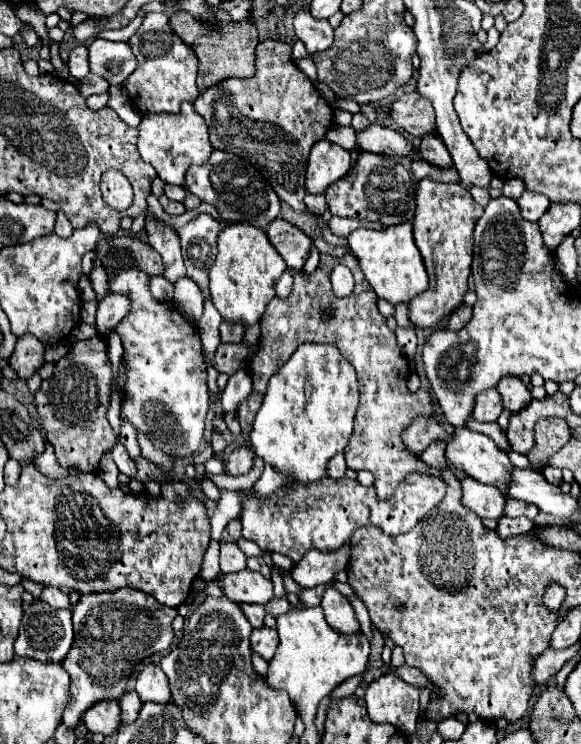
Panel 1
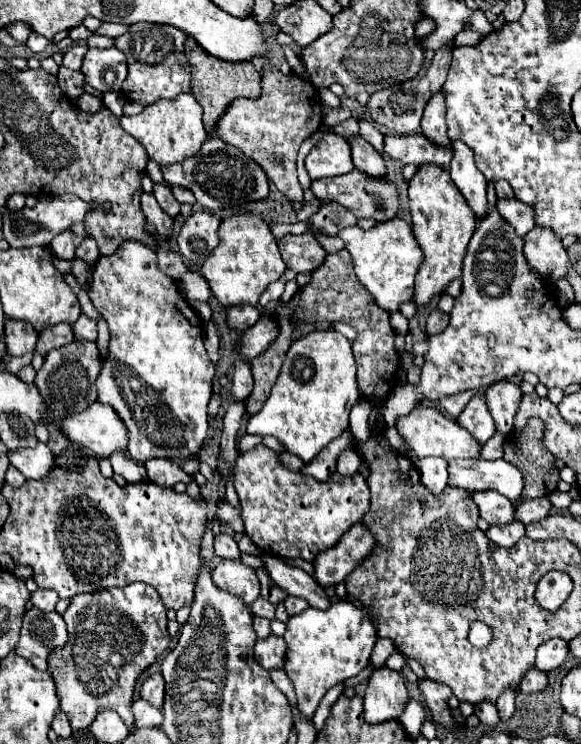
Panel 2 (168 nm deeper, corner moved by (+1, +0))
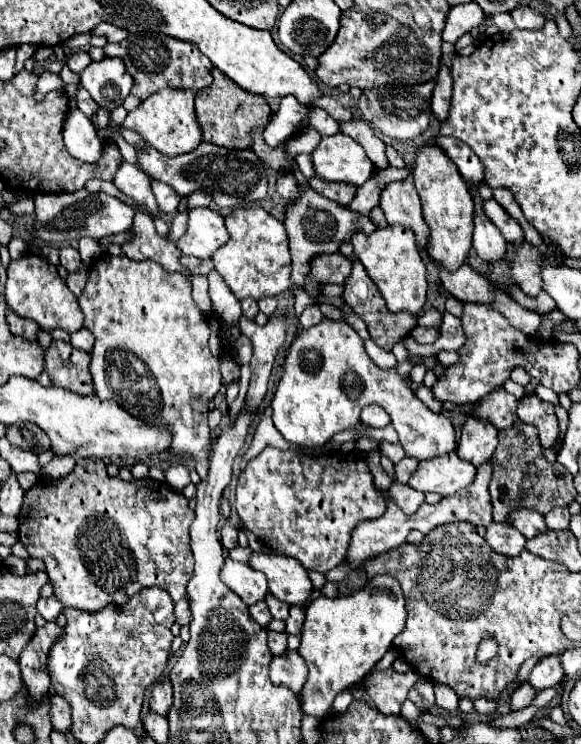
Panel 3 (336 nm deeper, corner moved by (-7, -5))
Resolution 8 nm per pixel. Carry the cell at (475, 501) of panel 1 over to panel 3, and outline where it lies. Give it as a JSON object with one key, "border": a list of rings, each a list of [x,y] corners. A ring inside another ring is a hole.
{"border":[[[521,508],[521,510],[513,510],[511,512],[511,524],[527,538],[531,540],[531,536],[537,536],[539,532],[547,532],[547,524],[543,520],[543,516],[535,510],[527,510],[527,508]]]}

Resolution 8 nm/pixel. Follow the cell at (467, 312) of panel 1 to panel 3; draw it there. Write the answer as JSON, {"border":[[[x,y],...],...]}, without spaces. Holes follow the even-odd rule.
{"border":[[[417,326],[417,328],[411,330],[409,336],[413,336],[413,340],[419,342],[419,344],[433,344],[433,342],[437,340],[437,336],[439,336],[439,330],[437,330],[437,328],[423,328],[423,326]]]}

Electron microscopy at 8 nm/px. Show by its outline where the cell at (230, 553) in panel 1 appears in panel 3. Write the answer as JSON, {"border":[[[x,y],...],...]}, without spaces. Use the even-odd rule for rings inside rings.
{"border":[[[223,522],[223,526],[221,526],[221,544],[225,548],[235,548],[237,546],[237,528],[229,522]]]}

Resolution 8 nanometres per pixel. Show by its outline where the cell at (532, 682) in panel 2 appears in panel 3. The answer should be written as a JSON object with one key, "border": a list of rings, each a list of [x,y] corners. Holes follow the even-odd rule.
{"border":[[[527,682],[519,684],[519,686],[513,690],[511,698],[509,698],[511,710],[521,710],[521,708],[529,706],[529,704],[533,702],[533,698],[535,698],[535,688],[531,688]]]}

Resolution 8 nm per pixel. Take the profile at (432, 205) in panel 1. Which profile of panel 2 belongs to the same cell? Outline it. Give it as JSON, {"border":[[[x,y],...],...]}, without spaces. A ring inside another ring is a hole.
{"border":[[[419,165],[419,171],[409,181],[409,207],[411,207],[411,225],[413,235],[423,249],[425,261],[415,279],[415,305],[425,307],[433,297],[443,295],[449,283],[463,273],[463,255],[467,243],[477,227],[475,213],[467,207],[467,201],[451,181],[447,169],[439,165]]]}

